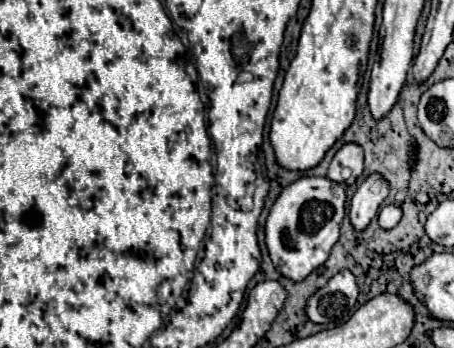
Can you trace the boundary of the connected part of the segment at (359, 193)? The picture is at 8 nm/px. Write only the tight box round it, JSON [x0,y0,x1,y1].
[350,173,390,229]

